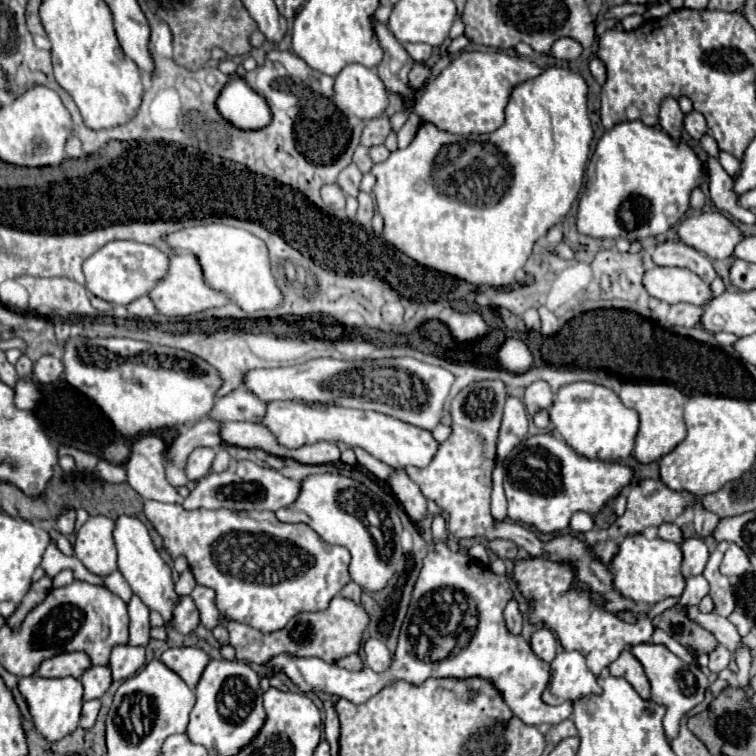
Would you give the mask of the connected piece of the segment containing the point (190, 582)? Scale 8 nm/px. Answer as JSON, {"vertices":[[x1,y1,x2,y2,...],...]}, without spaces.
{"vertices":[[186,570,186,572,180,574,180,578,178,578,178,582,176,582,176,592,178,592,180,596,190,596,190,592,194,590,194,586,196,586,194,576,192,576,190,570]]}

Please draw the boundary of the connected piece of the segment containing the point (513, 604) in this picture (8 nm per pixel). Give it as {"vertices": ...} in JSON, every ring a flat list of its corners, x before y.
{"vertices":[[516,598,508,602,508,606,506,606,506,610,504,610,504,618,506,618,508,630,510,630,512,634,520,634,520,630,522,630,522,614,520,614,520,610,518,610,518,600,516,600]]}

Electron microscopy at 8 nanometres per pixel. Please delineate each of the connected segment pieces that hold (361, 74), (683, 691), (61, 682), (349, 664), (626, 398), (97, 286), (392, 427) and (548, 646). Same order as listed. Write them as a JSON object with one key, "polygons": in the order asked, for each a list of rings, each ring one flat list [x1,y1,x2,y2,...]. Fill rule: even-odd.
{"polygons":[[[348,64,334,78,334,104,344,114,372,120,384,114,388,94,376,70,362,64]],[[640,642,630,646,630,652,636,656,636,660,644,666,644,672,648,676,648,682,652,686,652,700,656,704,666,706,666,716,664,716,664,730,668,738,674,738,678,732,680,718,690,712,696,704,704,700,704,692,708,688,708,678,700,670,698,664,686,664,682,662,676,654,672,654,664,644,654,644,654,642]],[[28,676,18,682,24,698,28,700,30,714,34,718,34,724,38,732,46,740,60,740,68,732,74,732,78,728,80,710,82,710,82,684,78,678,66,676,66,678,40,678,40,676]],[[348,654,348,656,340,658,340,660,336,660,334,664,338,664,340,668,348,668,348,670,360,670,360,668,364,668,364,662,360,660,358,654]],[[624,382,618,398,622,400,622,404,640,414,640,430,636,436,636,448,633,453,634,456,636,453,639,462,644,464,654,462,684,440,686,426,682,420,682,406,686,396,678,388,664,383]],[[132,240,108,242,104,248,100,248,84,262,86,288,98,298,122,306,128,306,136,298,146,296,152,284,156,284,156,280,160,280,166,270,168,270,168,256,162,250]],[[270,402,266,408,264,418,260,420,278,440,280,446,296,450,320,440,326,442,344,442,350,448,364,448,378,460,388,466,416,466,426,468,438,450,438,442,434,440,432,432,424,428,416,428,392,416,384,416,378,412,368,410,352,410,352,408,336,408,336,406,322,406,322,404,300,404,300,402]],[[542,626,542,628,538,628,538,630,532,634,532,638,530,638,530,648,532,648,532,652,534,652,540,660,544,660,544,662,550,664,550,662,554,660,554,656,556,656,558,642,556,642,554,634,552,634,546,626]]]}

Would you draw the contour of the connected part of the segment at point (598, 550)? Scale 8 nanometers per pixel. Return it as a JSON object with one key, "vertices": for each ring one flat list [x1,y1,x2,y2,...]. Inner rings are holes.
{"vertices":[[606,542,606,544,594,544,592,546,594,554,602,560,602,562,610,562,612,556,616,554,616,542]]}

